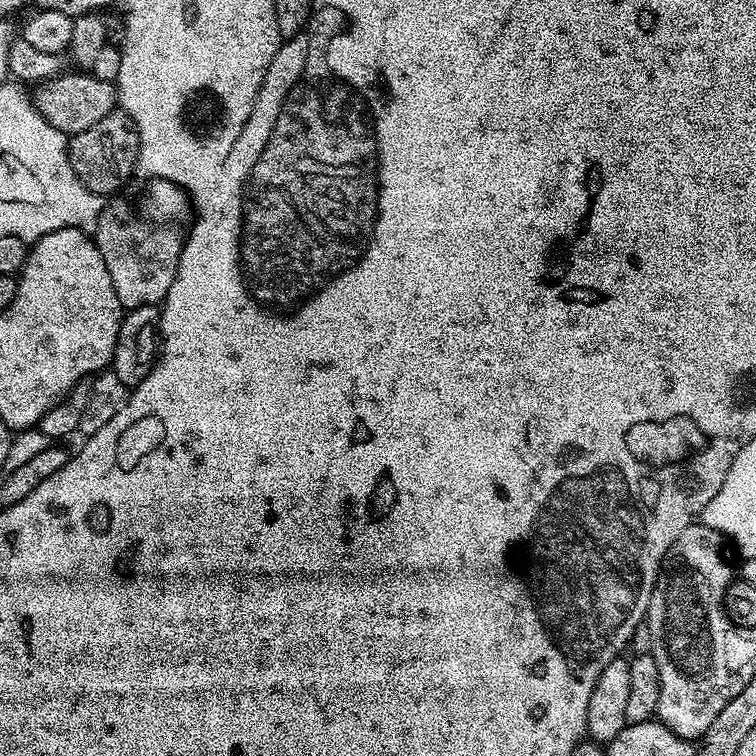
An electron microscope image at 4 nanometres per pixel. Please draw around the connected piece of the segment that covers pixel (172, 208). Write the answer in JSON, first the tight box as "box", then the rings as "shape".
{"box":[94,179,190,310],"shape":[[[153,179],[149,184],[152,185],[145,190],[144,201],[140,204],[140,216],[127,216],[126,213],[115,212],[112,206],[108,206],[100,213],[94,229],[94,239],[102,254],[102,262],[106,262],[106,270],[110,270],[110,282],[114,282],[114,294],[118,294],[118,302],[125,310],[151,304],[163,305],[166,294],[174,282],[178,258],[184,249],[186,232],[183,227],[180,229],[180,224],[187,225],[190,220],[189,193],[169,180]]]}

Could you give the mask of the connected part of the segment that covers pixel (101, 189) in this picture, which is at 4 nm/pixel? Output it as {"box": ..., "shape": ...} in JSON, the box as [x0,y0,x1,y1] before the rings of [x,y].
{"box":[66,111,140,198],"shape":[[[114,111],[106,114],[106,118],[102,118],[102,122],[98,122],[95,126],[90,126],[90,130],[82,130],[78,135],[71,137],[67,141],[66,151],[70,158],[70,166],[74,166],[74,174],[78,174],[78,178],[101,198],[108,198],[111,192],[116,192],[128,179],[135,173],[138,168],[140,158],[140,139],[138,138],[138,130],[132,119],[122,111]]]}

